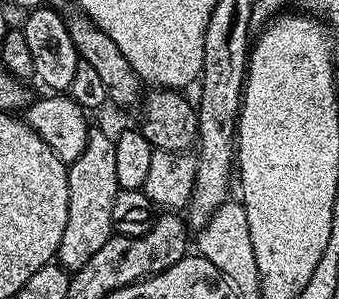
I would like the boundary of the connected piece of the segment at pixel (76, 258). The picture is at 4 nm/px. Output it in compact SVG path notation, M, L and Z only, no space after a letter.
M91 129L86 136L84 152L68 166L68 224L64 224L64 236L60 236L58 265L71 272L84 268L84 264L108 244L115 233L112 206L118 192L114 138L102 130Z

